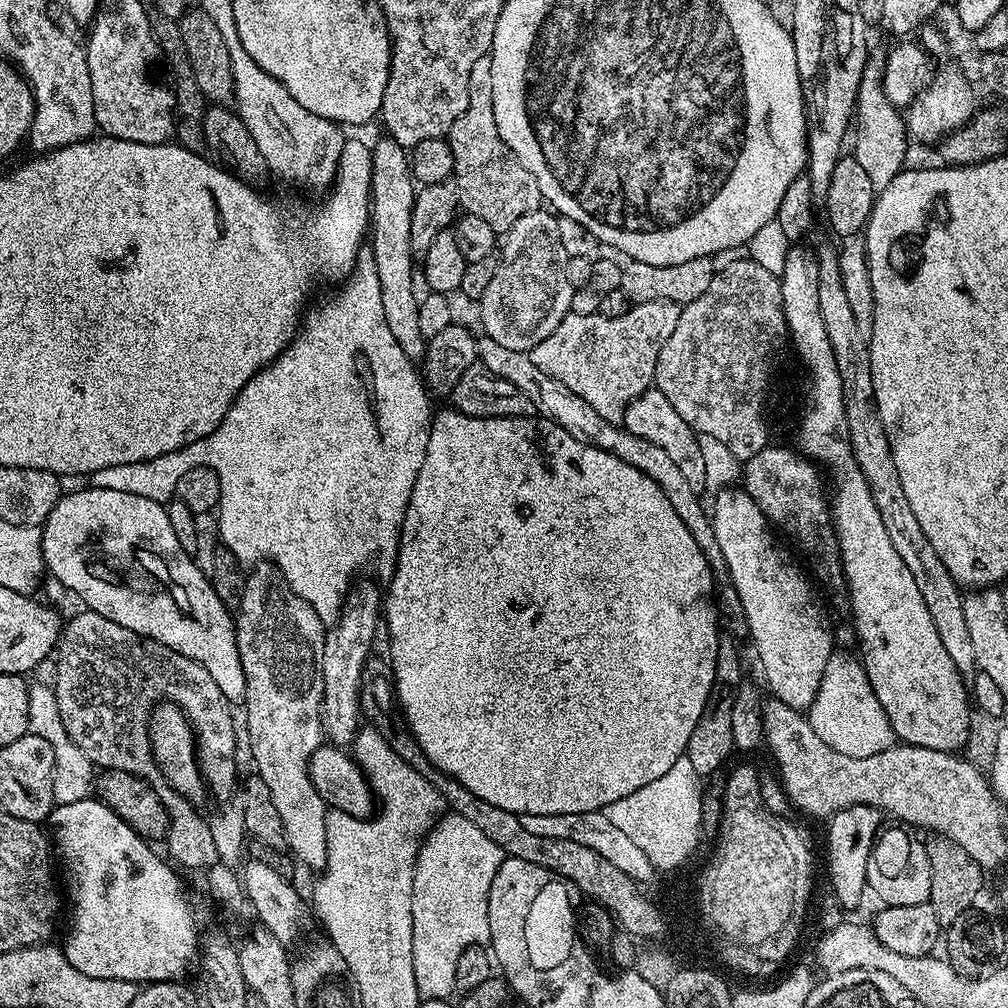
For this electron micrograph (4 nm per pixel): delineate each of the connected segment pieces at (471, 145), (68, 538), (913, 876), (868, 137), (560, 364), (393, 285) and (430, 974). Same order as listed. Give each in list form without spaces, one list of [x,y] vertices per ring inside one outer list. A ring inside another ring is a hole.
[[[492,57],[478,58],[470,70],[470,102],[468,109],[450,126],[447,137],[450,150],[454,150],[454,179],[458,186],[461,209],[469,216],[483,218],[498,234],[505,234],[518,218],[542,208],[538,182],[522,162],[506,146],[494,122],[492,97]]]
[[[85,486],[81,492],[72,492],[69,496],[68,493],[61,495],[60,500],[54,506],[54,510],[42,525],[42,547],[47,571],[54,578],[58,578],[58,582],[62,582],[63,586],[69,587],[75,593],[80,594],[87,611],[102,614],[102,618],[110,618],[114,622],[118,622],[118,626],[122,626],[139,636],[149,636],[162,646],[198,662],[208,669],[210,678],[214,678],[214,682],[218,682],[218,690],[224,692],[224,697],[227,700],[236,702],[241,699],[244,671],[240,665],[240,655],[236,645],[236,625],[233,613],[220,601],[218,594],[214,594],[211,579],[200,569],[199,564],[196,563],[190,553],[179,544],[178,535],[174,534],[170,518],[167,517],[166,507],[161,501],[142,498],[138,494],[126,494],[122,490],[106,490],[105,488],[93,488],[91,486]]]
[[[904,826],[896,828],[885,827],[876,837],[876,843],[872,845],[872,853],[868,859],[868,888],[881,901],[884,906],[918,906],[928,903],[930,894],[930,858],[924,849],[925,841],[915,840],[909,829]]]
[[[869,55],[858,90],[854,117],[854,136],[856,132],[854,155],[859,164],[865,168],[866,174],[870,174],[870,182],[874,182],[877,190],[890,186],[890,182],[894,182],[896,175],[905,167],[904,155],[908,152],[908,140],[910,141],[910,133],[901,109],[893,105],[884,93],[884,65],[883,55]]]
[[[646,302],[633,304],[632,309],[622,318],[606,318],[602,315],[578,314],[569,312],[562,318],[561,324],[550,336],[534,346],[530,355],[534,366],[542,370],[542,374],[550,374],[550,378],[558,378],[562,386],[570,386],[578,398],[586,398],[602,418],[613,422],[623,421],[624,412],[643,392],[653,387],[656,378],[658,354],[662,354],[662,346],[674,334],[674,326],[678,326],[681,305],[674,302]]]
[[[382,136],[372,146],[372,206],[370,209],[370,251],[378,271],[382,289],[382,310],[385,311],[386,324],[397,339],[398,346],[415,363],[421,363],[427,352],[427,341],[419,329],[419,295],[414,286],[413,242],[410,240],[410,220],[413,218],[413,202],[416,201],[416,183],[412,178],[411,159],[407,149],[389,136]]]
[[[457,812],[441,815],[428,831],[416,859],[412,895],[412,917],[416,923],[414,978],[423,999],[448,1000],[456,992],[454,970],[462,952],[490,941],[490,882],[498,874],[496,860],[502,862],[505,858],[501,848]],[[472,840],[476,840],[476,876],[468,876],[468,868],[472,868]]]

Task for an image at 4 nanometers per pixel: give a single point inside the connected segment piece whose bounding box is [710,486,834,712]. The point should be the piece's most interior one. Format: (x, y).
(789, 628)

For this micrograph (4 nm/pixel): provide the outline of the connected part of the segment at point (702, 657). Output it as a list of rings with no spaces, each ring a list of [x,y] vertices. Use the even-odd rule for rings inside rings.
[[[451,406],[437,411],[432,418],[430,438],[426,442],[426,458],[422,458],[422,470],[418,470],[418,482],[414,482],[414,490],[410,494],[410,502],[406,506],[406,514],[400,531],[400,547],[394,557],[396,569],[392,572],[392,581],[386,584],[386,595],[382,600],[382,620],[388,624],[387,659],[392,665],[392,679],[396,685],[396,699],[400,711],[408,722],[408,729],[423,750],[428,763],[433,764],[439,772],[462,782],[470,794],[478,794],[490,806],[502,806],[502,810],[510,810],[520,816],[530,814],[582,814],[583,812],[599,812],[604,805],[618,802],[618,798],[626,798],[626,794],[634,794],[638,786],[647,786],[654,778],[662,778],[678,758],[688,750],[687,740],[694,734],[694,726],[698,726],[698,718],[708,708],[708,702],[716,688],[716,663],[718,662],[718,646],[722,629],[721,617],[718,615],[718,600],[714,595],[714,573],[708,564],[706,554],[694,540],[694,534],[686,528],[686,522],[678,516],[678,510],[670,504],[670,498],[654,482],[636,470],[622,458],[614,458],[614,454],[606,454],[606,450],[598,450],[594,446],[586,446],[586,442],[578,442],[578,438],[570,438],[562,426],[536,416],[511,416],[510,418],[474,418],[456,411]]]

